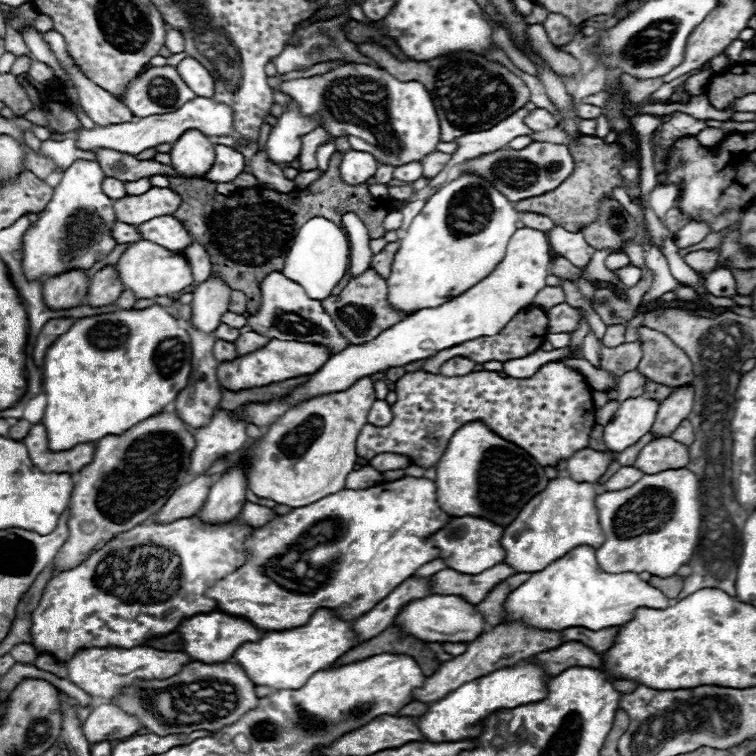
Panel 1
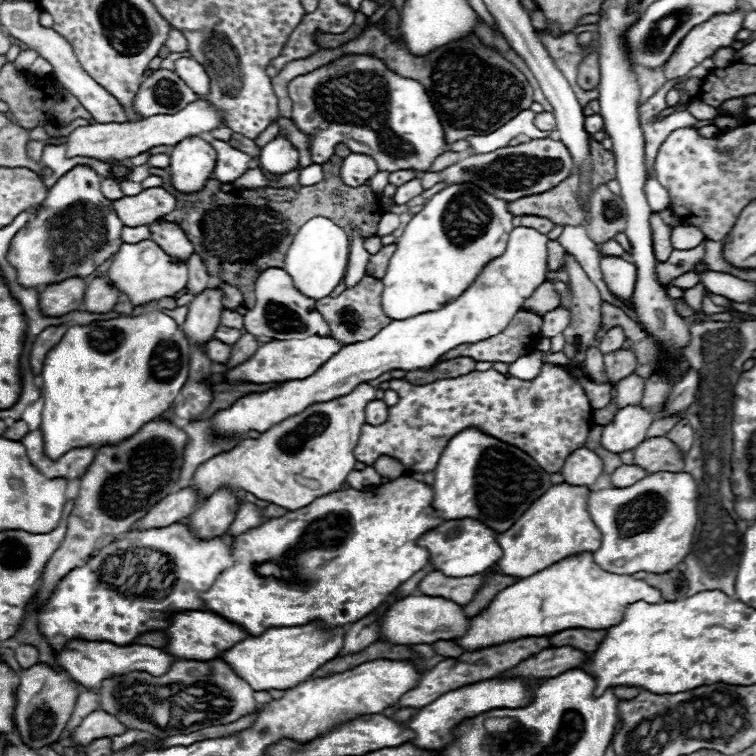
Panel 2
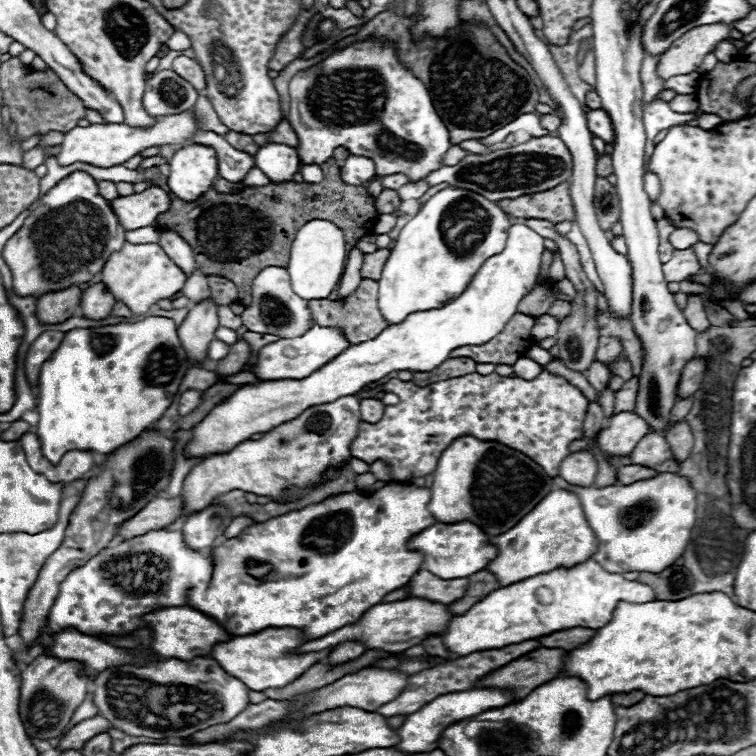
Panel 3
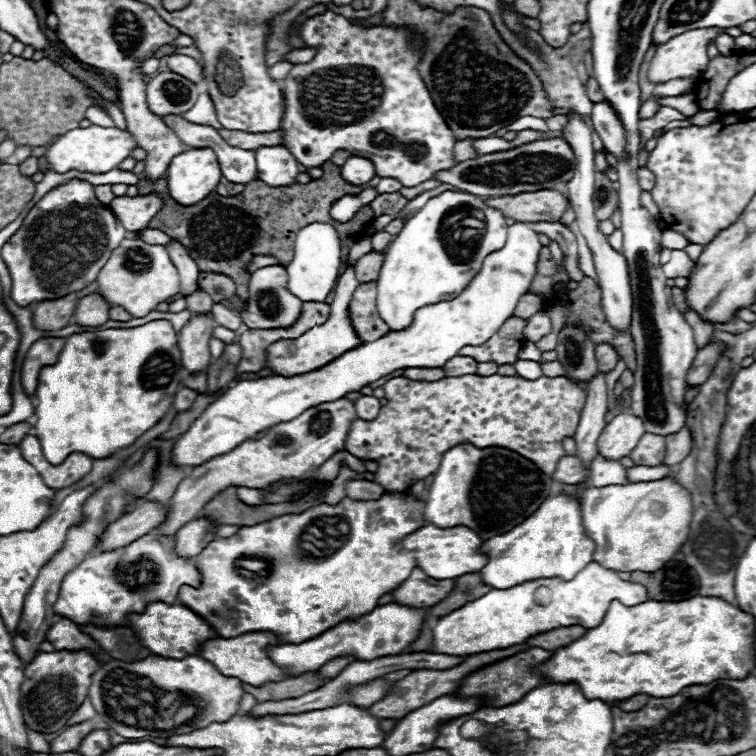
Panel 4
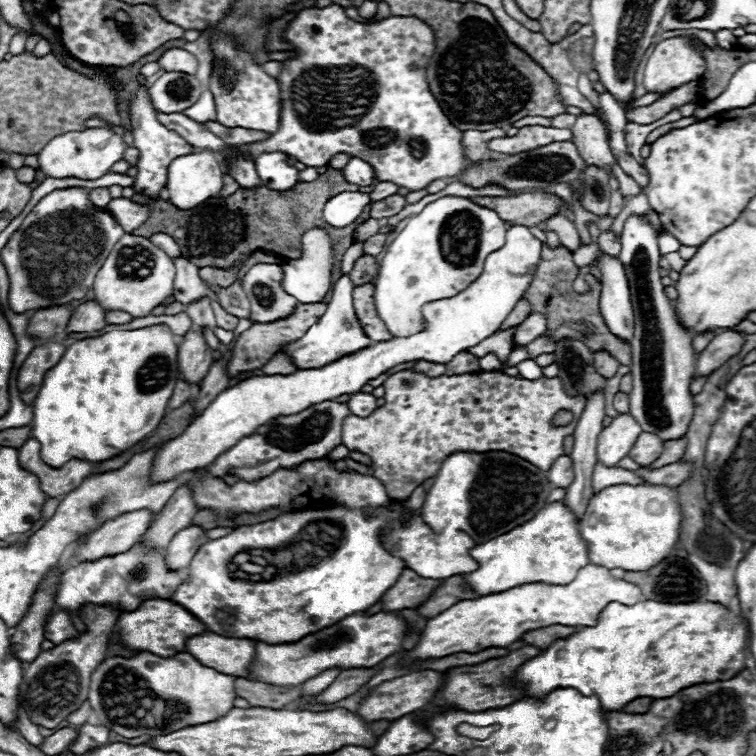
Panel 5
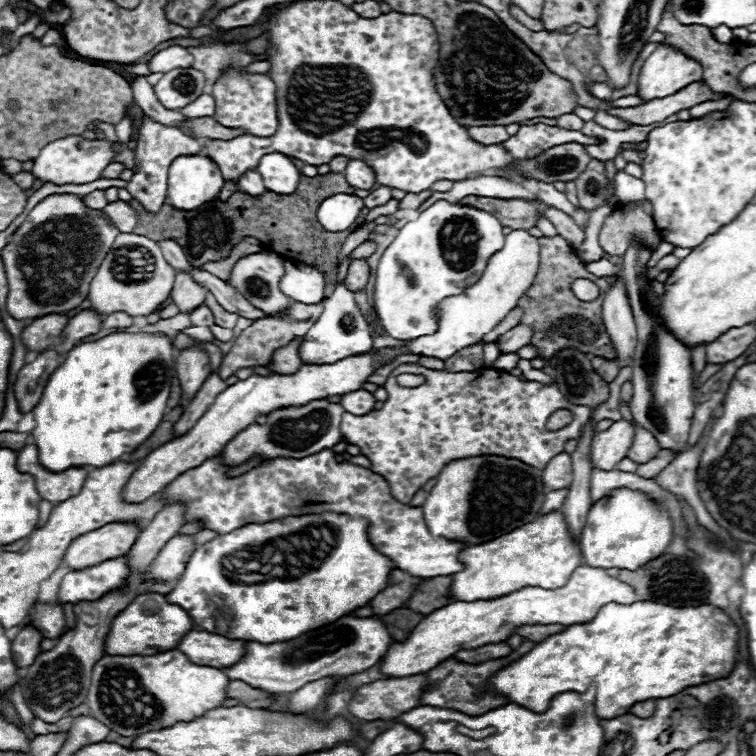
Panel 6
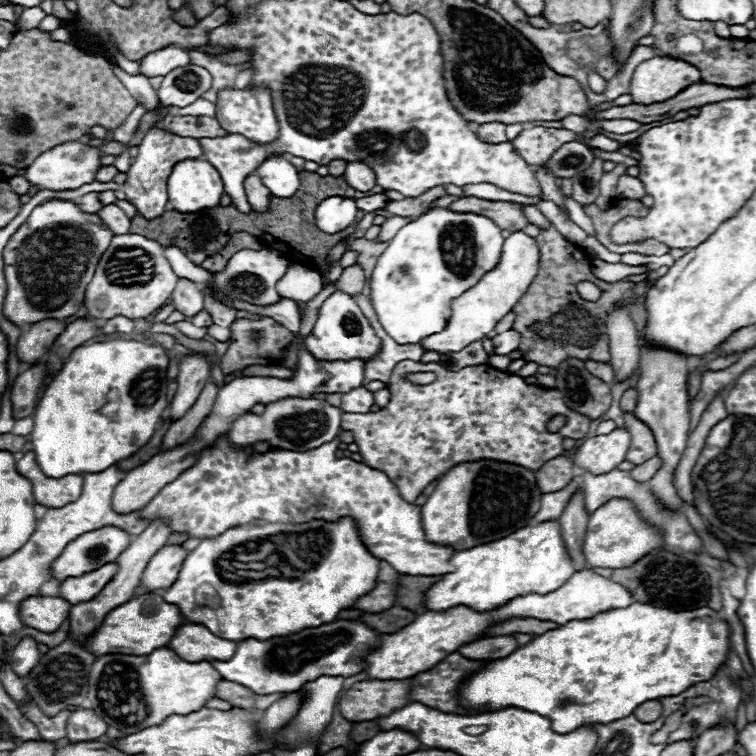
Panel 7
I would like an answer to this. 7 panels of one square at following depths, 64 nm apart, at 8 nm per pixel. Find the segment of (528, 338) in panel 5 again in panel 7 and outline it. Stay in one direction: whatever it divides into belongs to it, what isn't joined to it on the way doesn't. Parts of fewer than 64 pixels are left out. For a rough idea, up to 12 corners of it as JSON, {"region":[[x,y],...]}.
{"region":[[516,330],[492,338],[494,354],[518,350],[520,334]]}

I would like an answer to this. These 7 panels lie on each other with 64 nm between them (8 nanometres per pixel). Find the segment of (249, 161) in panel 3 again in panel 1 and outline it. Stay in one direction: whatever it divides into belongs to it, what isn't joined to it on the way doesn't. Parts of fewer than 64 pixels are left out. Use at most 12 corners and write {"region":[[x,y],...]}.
{"region":[[216,146],[210,182],[232,182],[246,170],[244,156],[228,146]]}

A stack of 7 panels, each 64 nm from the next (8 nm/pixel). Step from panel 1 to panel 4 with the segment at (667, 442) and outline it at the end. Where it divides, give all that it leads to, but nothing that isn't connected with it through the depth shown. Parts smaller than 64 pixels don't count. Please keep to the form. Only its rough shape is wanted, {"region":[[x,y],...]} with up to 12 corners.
{"region":[[644,434],[630,452],[634,464],[662,466],[664,436]]}

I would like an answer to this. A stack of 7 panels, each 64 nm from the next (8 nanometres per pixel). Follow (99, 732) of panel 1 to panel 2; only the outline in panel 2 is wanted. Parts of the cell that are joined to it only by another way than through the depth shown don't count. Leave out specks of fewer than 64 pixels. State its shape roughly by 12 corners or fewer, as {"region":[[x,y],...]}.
{"region":[[94,710],[74,730],[72,742],[88,746],[100,736],[120,736],[130,728],[116,716]]}

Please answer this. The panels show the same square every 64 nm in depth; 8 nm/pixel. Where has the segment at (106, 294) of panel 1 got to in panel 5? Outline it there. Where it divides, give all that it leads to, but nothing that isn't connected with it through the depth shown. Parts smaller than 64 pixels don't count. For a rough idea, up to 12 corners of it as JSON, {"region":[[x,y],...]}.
{"region":[[96,300],[82,302],[70,322],[72,332],[106,326],[106,310]]}

